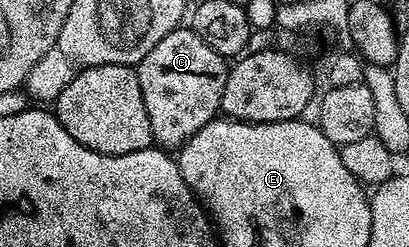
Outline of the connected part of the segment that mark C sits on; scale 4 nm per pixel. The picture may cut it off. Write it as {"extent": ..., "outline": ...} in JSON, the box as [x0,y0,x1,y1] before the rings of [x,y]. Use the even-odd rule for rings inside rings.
{"extent":[136,28,228,152],"outline":[[[188,28],[168,32],[168,36],[164,36],[164,40],[160,40],[160,44],[156,44],[156,48],[152,48],[148,56],[144,56],[144,60],[138,63],[136,69],[140,80],[140,96],[144,96],[144,109],[148,111],[148,124],[152,128],[155,143],[161,149],[167,152],[177,151],[192,136],[196,136],[196,132],[200,132],[204,124],[219,117],[228,62],[216,52],[212,52],[212,48],[208,48],[208,44],[204,44],[204,40],[196,36],[196,32]]]}

